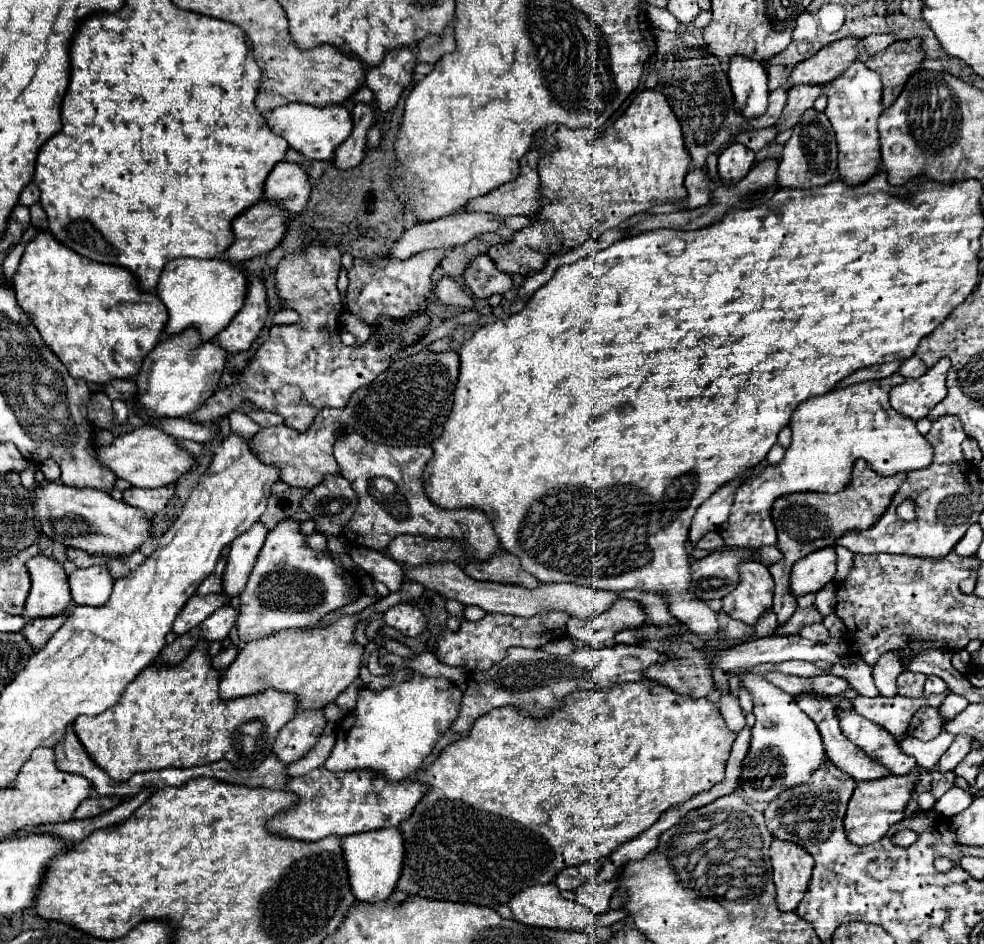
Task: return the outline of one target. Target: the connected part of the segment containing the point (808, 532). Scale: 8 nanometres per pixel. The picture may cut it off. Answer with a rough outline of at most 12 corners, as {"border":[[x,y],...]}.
{"border":[[856,461],[836,495],[792,493],[772,519],[784,559],[770,565],[774,613],[796,611],[792,565],[870,529],[906,475]]}

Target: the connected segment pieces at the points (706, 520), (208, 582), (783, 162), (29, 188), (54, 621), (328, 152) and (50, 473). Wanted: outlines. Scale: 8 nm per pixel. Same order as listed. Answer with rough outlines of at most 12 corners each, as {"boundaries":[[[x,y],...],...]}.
{"boundaries":[[[742,481],[724,485],[692,519],[692,545],[720,529],[730,515],[732,493]],[[216,569],[198,589],[198,595],[220,593],[222,573]],[[808,109],[784,145],[778,181],[814,189],[838,179],[836,137]],[[28,183],[20,195],[20,203],[30,207],[38,203],[38,187]],[[32,619],[22,633],[34,649],[42,649],[66,619]],[[288,103],[268,125],[306,159],[332,159],[354,127],[344,105]],[[48,459],[40,465],[46,481],[60,479],[60,467]]]}

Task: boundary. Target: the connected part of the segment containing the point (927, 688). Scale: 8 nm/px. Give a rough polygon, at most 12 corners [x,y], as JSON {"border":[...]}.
{"border":[[930,675],[924,685],[924,695],[944,693],[948,685]]}

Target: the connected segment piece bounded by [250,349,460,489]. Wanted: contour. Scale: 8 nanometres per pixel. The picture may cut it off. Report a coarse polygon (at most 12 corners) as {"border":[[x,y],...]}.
{"border":[[426,349],[394,361],[304,433],[260,429],[250,447],[280,481],[338,473],[334,439],[432,445],[460,359]]}

